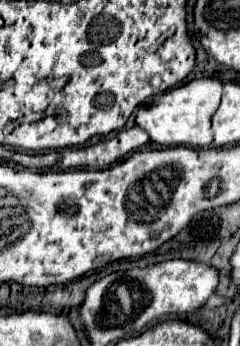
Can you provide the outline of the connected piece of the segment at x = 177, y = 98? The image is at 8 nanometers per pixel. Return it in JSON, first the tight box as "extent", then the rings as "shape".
{"extent":[135,78,221,148],"shape":[[[199,78],[191,80],[185,86],[179,86],[175,90],[169,90],[161,94],[159,98],[143,104],[137,110],[135,124],[143,128],[151,142],[159,146],[197,146],[205,148],[213,142],[213,132],[211,132],[211,116],[219,108],[221,100],[221,80],[217,78]]]}

